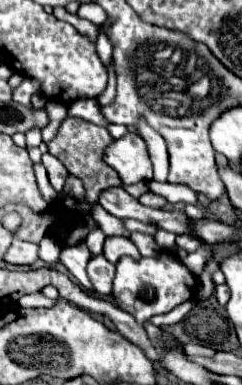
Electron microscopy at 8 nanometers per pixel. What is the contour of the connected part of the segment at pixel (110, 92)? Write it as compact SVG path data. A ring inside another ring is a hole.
M113 60L111 61L111 64L107 69L107 72L108 72L107 88L105 89L103 94L101 94L101 96L99 96L97 99L101 106L111 104L116 96L116 74Z

